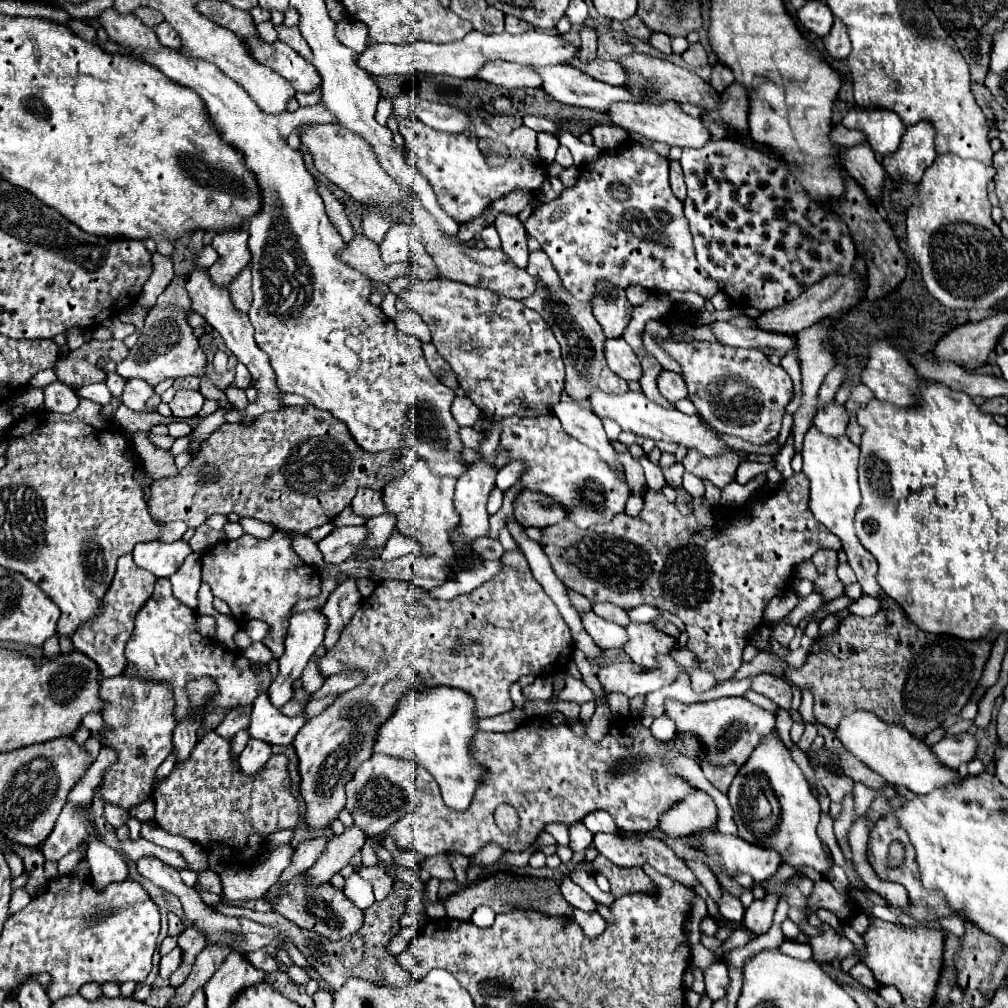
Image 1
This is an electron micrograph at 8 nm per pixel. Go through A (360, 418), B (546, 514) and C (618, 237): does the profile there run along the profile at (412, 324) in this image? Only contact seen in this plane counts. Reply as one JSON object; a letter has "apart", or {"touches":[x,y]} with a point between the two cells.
{"A":{"touches":[407,333]},"B":"apart","C":"apart"}

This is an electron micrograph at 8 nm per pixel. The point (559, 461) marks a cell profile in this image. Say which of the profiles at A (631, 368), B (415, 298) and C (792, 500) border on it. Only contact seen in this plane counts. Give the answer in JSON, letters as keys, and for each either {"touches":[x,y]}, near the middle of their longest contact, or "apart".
{"A":"apart","B":{"touches":[516,415]},"C":{"touches":[592,524]}}

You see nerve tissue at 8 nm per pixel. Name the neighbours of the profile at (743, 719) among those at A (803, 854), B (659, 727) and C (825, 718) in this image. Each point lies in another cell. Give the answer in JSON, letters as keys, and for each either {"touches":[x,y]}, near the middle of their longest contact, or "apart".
{"A":{"touches":[749,756]},"B":{"touches":[671,720]},"C":"apart"}

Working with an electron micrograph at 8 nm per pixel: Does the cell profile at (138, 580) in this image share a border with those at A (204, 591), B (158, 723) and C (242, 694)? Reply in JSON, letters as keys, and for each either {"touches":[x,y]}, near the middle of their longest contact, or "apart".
{"A":"apart","B":{"touches":[111,676]},"C":{"touches":[134,625]}}

